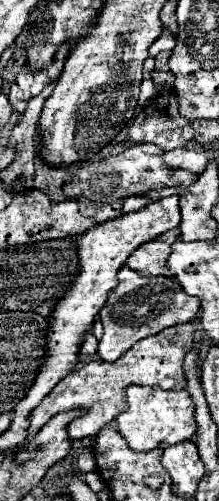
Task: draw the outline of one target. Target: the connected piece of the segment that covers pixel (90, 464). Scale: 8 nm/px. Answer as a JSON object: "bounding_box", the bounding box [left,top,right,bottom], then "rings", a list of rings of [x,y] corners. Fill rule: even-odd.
{"bounding_box":[77,450,95,474],"rings":[[[85,450],[85,452],[77,458],[77,468],[79,468],[81,474],[87,474],[87,472],[95,470],[95,460],[93,460],[91,450]]]}

